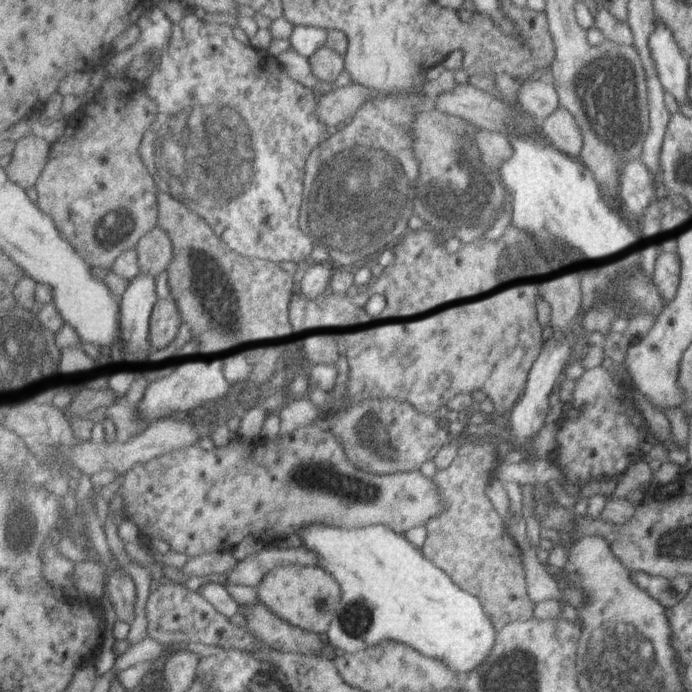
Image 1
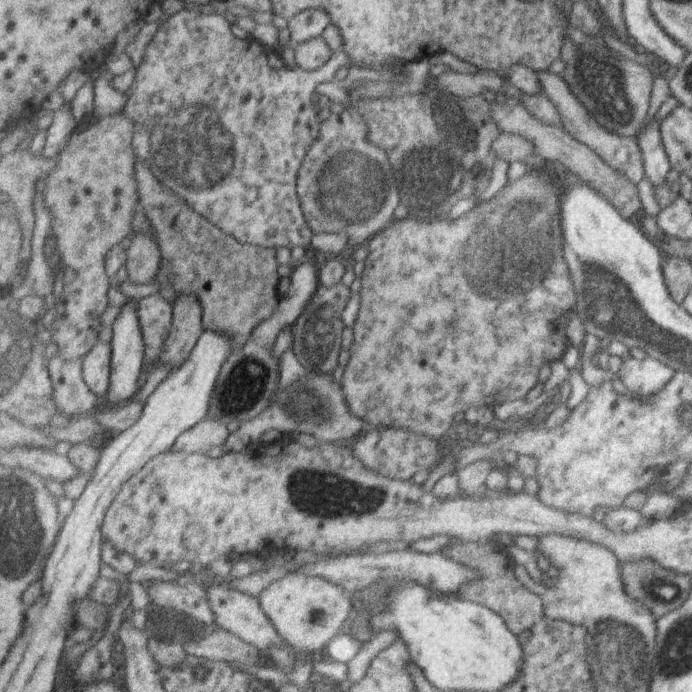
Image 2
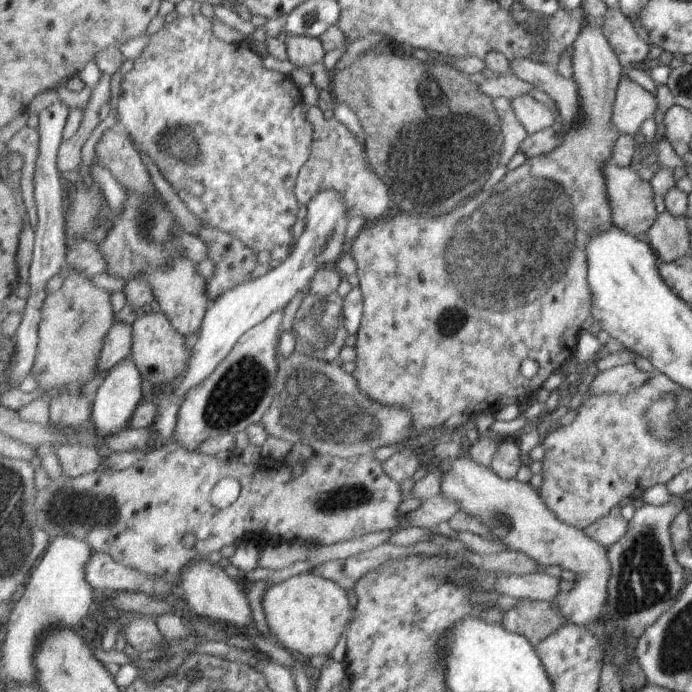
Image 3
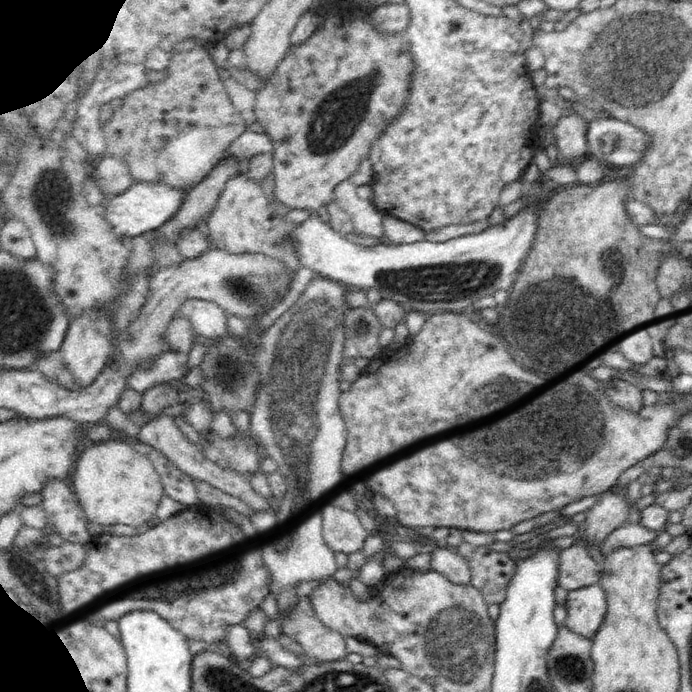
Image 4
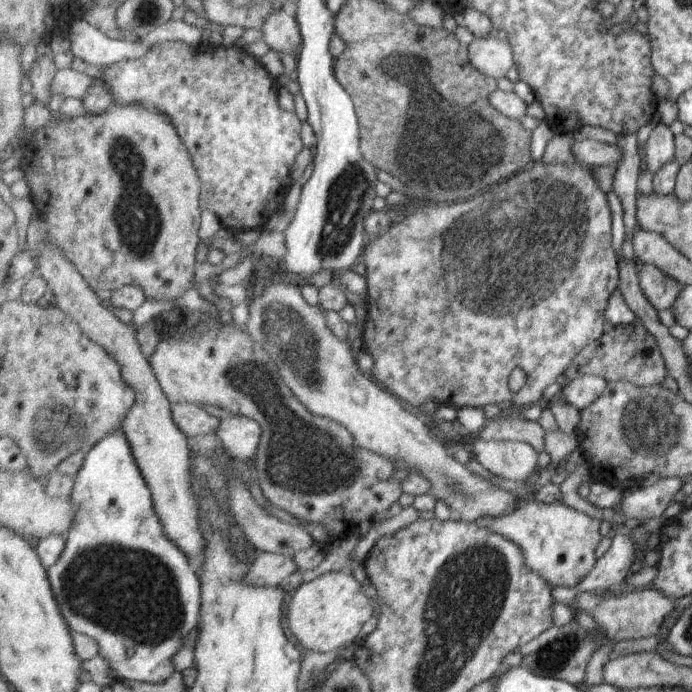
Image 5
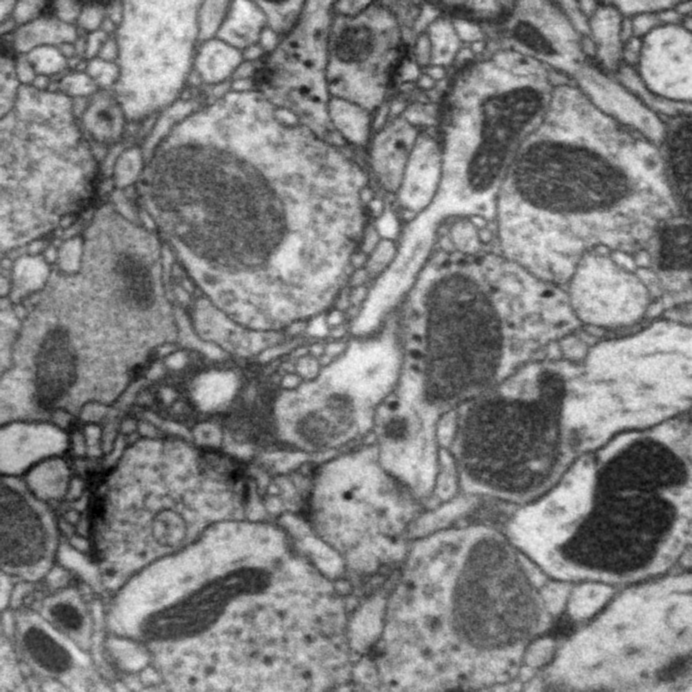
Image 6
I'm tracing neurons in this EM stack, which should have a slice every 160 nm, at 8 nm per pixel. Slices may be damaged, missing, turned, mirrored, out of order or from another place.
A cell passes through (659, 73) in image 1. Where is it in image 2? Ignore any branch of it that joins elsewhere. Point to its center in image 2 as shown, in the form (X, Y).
(642, 28)

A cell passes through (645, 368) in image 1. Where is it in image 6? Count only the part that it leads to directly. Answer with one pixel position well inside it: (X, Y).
(356, 122)

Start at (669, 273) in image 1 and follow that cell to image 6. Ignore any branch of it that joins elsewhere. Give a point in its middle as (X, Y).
(216, 62)

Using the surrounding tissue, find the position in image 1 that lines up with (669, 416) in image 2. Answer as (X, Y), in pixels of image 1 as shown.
(666, 405)

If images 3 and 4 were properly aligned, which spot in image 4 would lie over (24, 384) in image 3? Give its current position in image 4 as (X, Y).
(135, 106)

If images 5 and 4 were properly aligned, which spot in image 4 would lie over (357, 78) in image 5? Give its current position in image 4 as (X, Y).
(578, 213)

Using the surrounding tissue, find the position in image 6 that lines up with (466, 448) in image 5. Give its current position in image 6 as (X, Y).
(420, 207)

